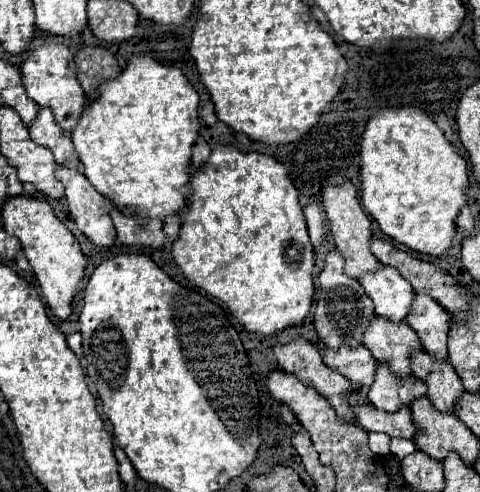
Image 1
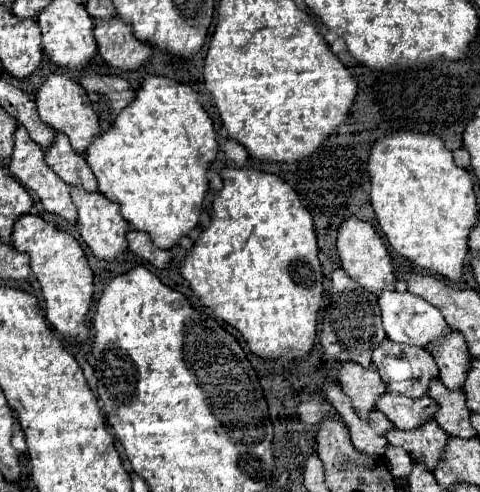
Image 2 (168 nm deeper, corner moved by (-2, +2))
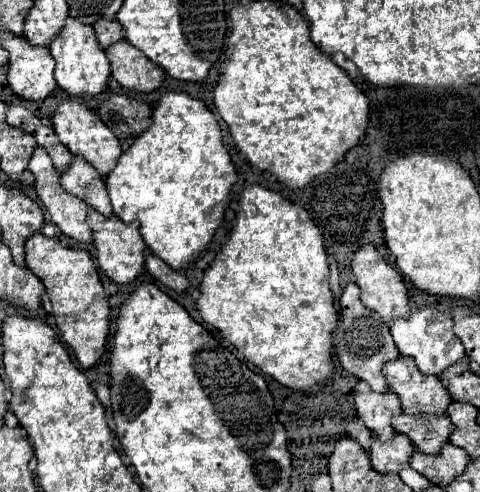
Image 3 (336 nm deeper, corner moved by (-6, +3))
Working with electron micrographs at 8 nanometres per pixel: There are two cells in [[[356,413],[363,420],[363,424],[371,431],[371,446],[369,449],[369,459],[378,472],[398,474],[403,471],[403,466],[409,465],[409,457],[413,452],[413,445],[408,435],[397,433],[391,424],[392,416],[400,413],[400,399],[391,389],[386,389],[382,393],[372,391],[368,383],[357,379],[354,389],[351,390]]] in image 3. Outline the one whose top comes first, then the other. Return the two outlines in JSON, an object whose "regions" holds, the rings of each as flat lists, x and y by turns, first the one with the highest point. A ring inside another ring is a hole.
{"regions":[[[357,379,351,390,356,413,371,433,379,435,381,440,388,441,395,436,396,431,391,424,392,416,400,413,400,399,391,389,382,393,372,391,368,383]],[[396,432,388,441,383,441,379,435,371,433,369,459,378,472,398,474,398,471,403,471,403,466,409,465,413,449,411,440,404,433]]]}

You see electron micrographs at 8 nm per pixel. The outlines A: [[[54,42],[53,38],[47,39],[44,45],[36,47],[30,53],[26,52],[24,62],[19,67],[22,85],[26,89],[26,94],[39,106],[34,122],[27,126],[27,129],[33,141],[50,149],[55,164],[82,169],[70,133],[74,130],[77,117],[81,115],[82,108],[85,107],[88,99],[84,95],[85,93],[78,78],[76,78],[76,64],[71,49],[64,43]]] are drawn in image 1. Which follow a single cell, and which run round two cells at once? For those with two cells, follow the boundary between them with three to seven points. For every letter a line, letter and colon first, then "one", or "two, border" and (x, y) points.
A: two, border (39, 107), (47, 106), (53, 114), (55, 122), (69, 133)

